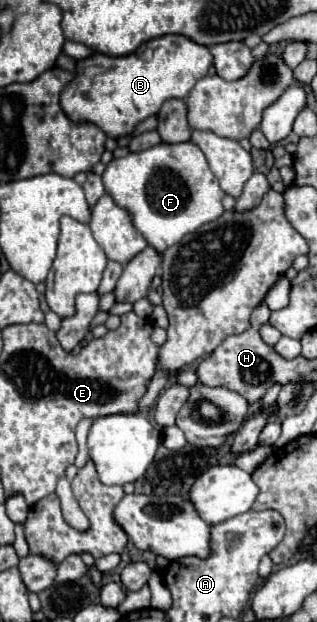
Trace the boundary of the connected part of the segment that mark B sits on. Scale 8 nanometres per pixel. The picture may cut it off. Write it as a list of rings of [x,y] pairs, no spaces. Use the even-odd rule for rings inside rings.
[[[181,34],[153,38],[129,56],[115,58],[97,52],[77,62],[77,76],[63,90],[61,106],[73,122],[93,122],[107,136],[121,138],[131,134],[141,120],[155,116],[165,100],[185,98],[195,82],[207,74],[209,66],[209,46],[201,46]]]

